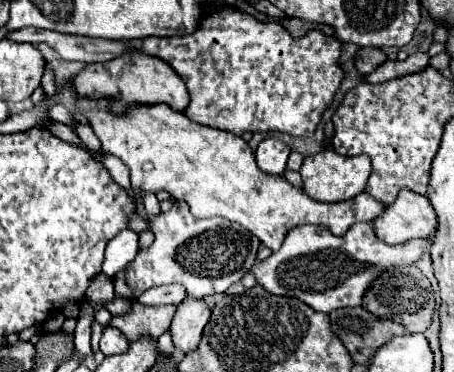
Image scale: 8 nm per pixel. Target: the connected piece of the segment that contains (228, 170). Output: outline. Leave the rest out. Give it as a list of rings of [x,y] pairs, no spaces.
[[[79,99],[77,109],[87,117],[89,125],[93,127],[95,135],[101,139],[103,151],[119,157],[129,169],[131,169],[131,185],[137,193],[139,213],[143,213],[143,219],[149,225],[148,215],[143,211],[143,199],[141,191],[159,191],[165,189],[175,201],[185,201],[191,207],[191,213],[195,217],[225,217],[229,221],[235,221],[249,229],[265,247],[271,251],[277,251],[287,233],[299,225],[319,225],[329,229],[333,235],[343,235],[353,223],[357,221],[371,221],[379,211],[383,211],[383,203],[373,199],[367,193],[357,195],[355,199],[341,201],[341,203],[319,203],[311,201],[305,191],[291,185],[283,175],[267,175],[257,167],[255,153],[243,141],[239,135],[207,127],[201,123],[191,121],[185,113],[177,113],[167,105],[135,105],[125,115],[113,115],[109,113],[109,101],[93,101],[93,99]]]

